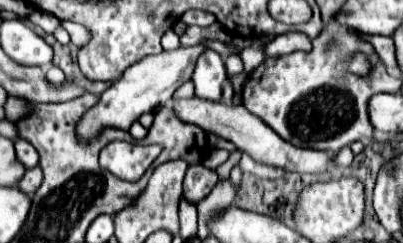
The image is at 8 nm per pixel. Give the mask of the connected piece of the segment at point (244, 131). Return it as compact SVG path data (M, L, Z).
M189 97L189 99L173 99L171 109L181 121L187 121L191 125L201 127L203 131L209 131L217 137L231 141L239 151L255 157L255 161L261 161L267 165L277 165L277 167L283 167L285 171L297 171L297 173L323 173L329 165L327 153L291 145L289 141L281 139L271 127L263 125L263 121L259 121L259 117L255 117L253 113L247 113L247 109L243 109L243 105L225 105L221 101Z

